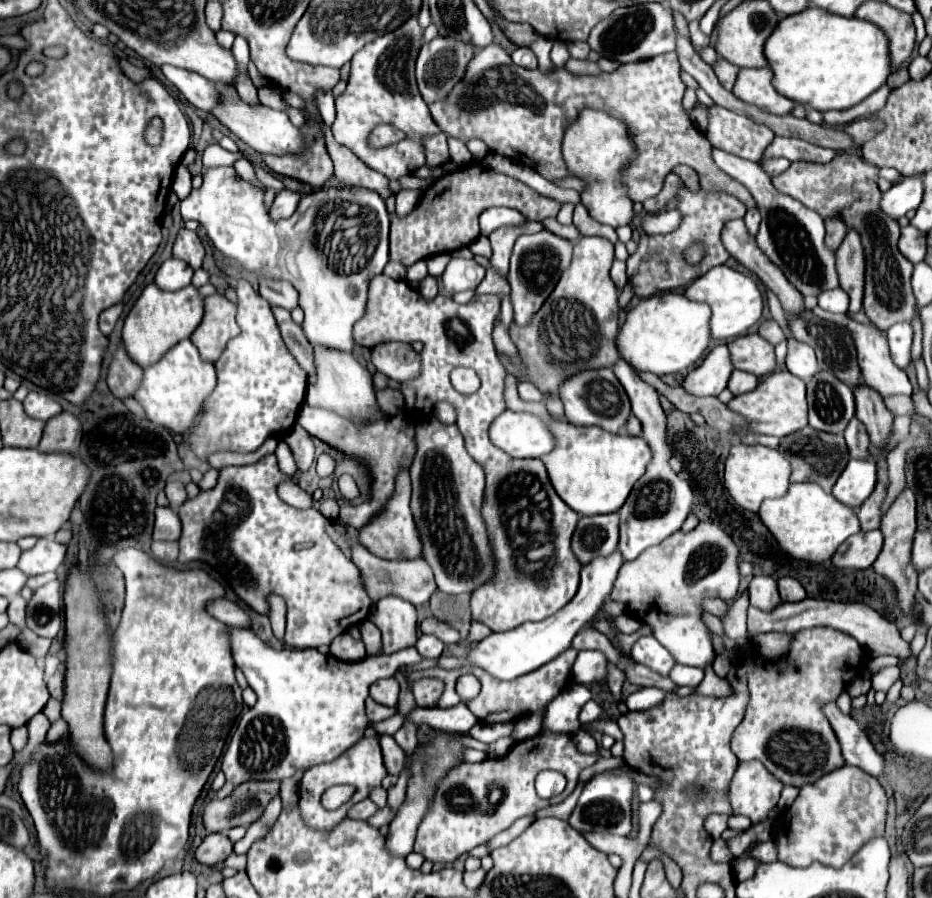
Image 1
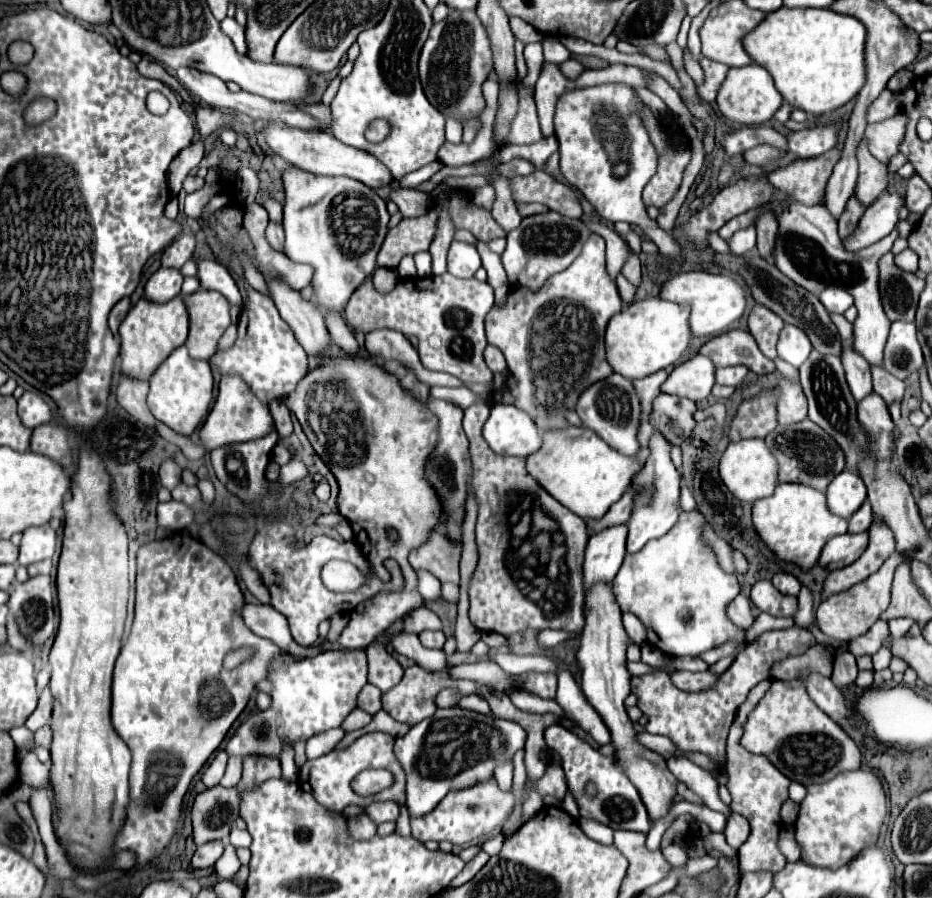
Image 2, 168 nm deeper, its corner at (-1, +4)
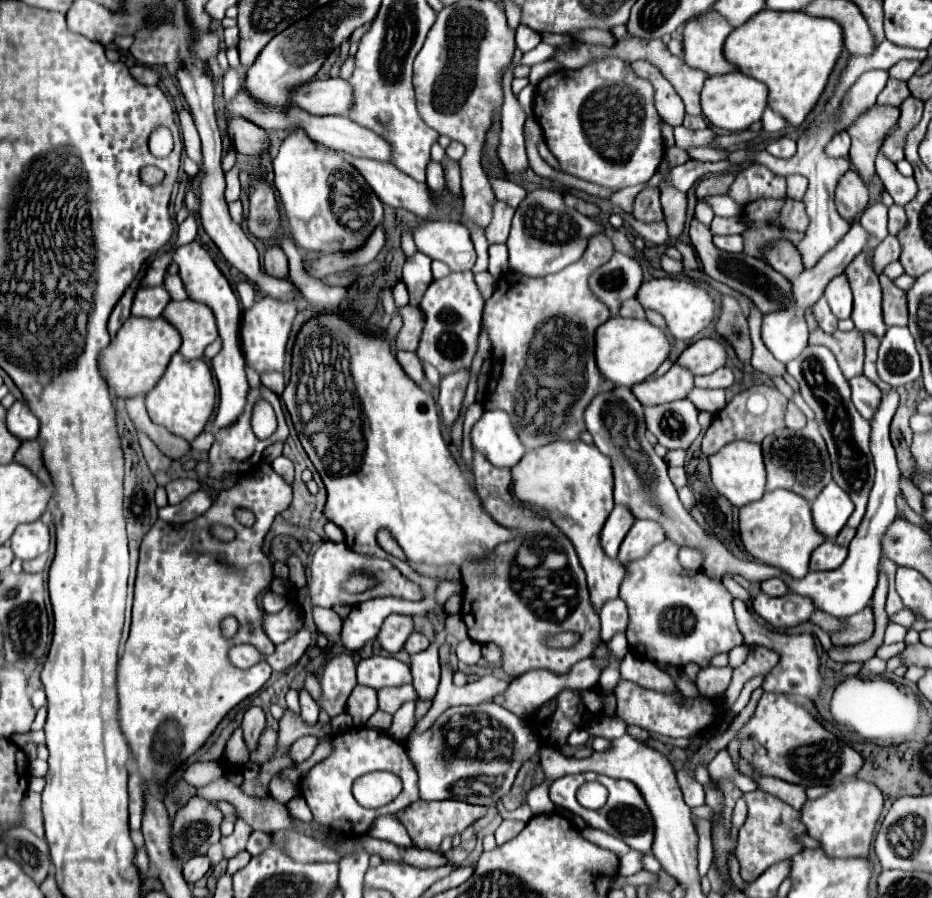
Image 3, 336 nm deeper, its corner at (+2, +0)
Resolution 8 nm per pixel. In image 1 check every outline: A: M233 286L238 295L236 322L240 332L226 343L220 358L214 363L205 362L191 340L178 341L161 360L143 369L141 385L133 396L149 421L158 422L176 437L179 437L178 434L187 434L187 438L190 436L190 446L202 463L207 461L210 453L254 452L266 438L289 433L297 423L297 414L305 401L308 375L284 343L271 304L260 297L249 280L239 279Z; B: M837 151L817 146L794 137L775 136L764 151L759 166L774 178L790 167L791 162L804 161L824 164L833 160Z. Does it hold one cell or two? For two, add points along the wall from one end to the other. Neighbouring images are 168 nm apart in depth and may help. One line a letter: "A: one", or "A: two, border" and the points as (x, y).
A: two, border (213, 363), (216, 377), (215, 386), (202, 402), (199, 416), (188, 429), (187, 434)
B: two, border (762, 159), (782, 156), (790, 162)

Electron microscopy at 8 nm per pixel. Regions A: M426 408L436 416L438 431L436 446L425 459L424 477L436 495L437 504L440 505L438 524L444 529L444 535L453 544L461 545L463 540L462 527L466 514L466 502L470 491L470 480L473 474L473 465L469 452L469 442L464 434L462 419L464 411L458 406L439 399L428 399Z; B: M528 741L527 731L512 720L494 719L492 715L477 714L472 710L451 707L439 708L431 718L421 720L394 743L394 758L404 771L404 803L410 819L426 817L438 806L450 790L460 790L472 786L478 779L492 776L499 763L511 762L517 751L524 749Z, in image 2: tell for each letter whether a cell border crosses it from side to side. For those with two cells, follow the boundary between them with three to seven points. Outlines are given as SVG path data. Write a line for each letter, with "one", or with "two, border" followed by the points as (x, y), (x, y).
A: one
B: one

